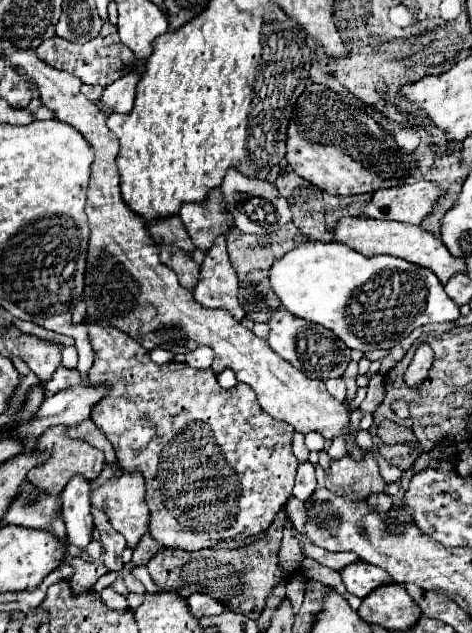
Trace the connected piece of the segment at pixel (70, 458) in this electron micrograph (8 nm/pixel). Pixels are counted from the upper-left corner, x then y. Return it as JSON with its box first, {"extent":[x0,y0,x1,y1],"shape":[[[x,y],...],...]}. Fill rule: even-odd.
{"extent":[28,426,104,492],"shape":[[[58,426],[58,428],[48,428],[36,444],[36,452],[50,452],[48,460],[44,464],[40,464],[38,468],[32,468],[28,472],[28,480],[44,490],[50,492],[62,492],[62,488],[66,486],[66,482],[74,476],[74,474],[82,474],[86,480],[96,478],[102,472],[102,464],[104,464],[104,452],[94,448],[92,444],[88,444],[86,440],[78,440],[78,438],[68,438],[66,434],[68,426]]]}

